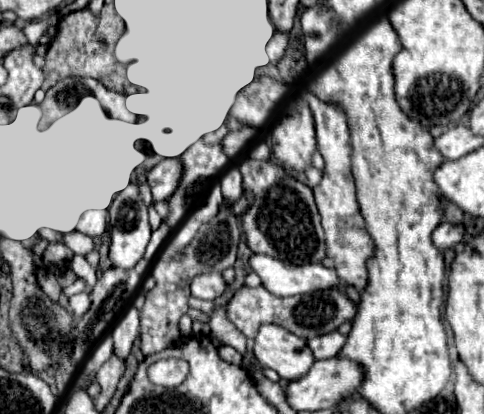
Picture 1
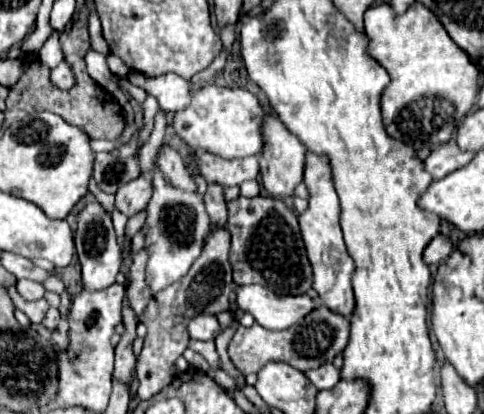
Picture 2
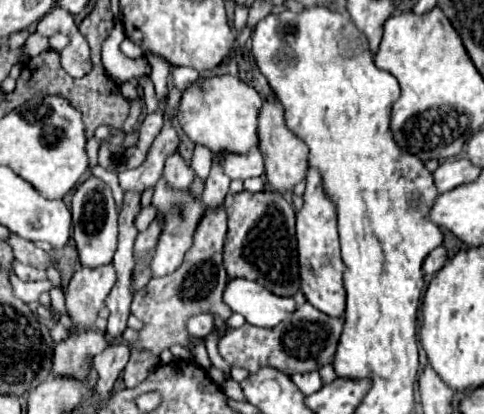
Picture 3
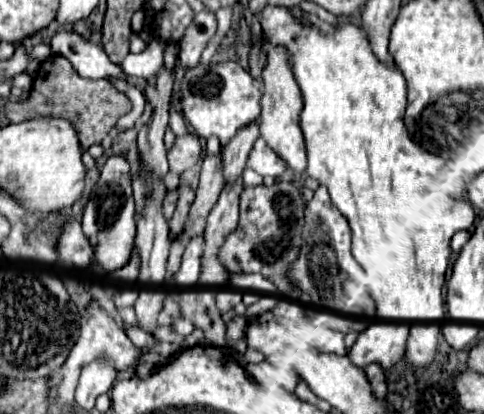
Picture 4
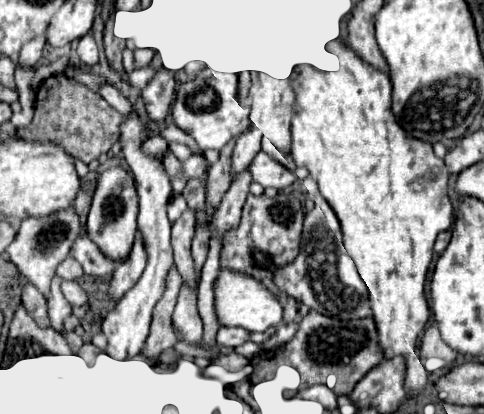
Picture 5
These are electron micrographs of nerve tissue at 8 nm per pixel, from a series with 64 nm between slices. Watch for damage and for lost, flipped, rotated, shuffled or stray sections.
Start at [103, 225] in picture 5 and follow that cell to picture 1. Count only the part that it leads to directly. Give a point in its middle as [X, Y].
[130, 227]

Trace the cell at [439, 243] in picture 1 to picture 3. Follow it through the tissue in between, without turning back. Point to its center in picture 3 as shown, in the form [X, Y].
[437, 258]

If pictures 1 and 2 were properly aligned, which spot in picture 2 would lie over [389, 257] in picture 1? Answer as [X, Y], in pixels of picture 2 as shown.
[378, 281]

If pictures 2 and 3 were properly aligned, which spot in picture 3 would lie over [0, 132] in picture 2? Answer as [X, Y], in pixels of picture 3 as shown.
[8, 109]

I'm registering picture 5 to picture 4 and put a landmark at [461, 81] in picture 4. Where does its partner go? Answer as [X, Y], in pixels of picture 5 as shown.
[447, 74]

